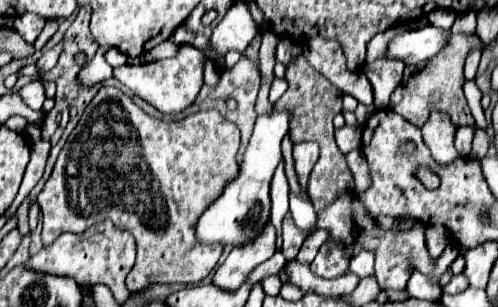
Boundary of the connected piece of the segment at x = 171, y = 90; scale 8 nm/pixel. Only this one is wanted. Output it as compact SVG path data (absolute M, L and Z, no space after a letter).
M180 46L178 56L174 58L166 58L166 60L158 60L152 64L140 64L140 66L132 66L132 64L124 64L114 68L114 78L118 82L122 82L124 86L128 86L136 96L140 96L142 100L146 100L148 104L152 104L154 108L158 108L164 114L174 114L174 112L182 112L184 108L188 108L194 98L198 96L204 78L202 78L202 66L204 66L206 58L200 50L192 48L192 46Z

